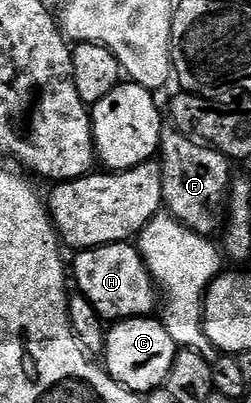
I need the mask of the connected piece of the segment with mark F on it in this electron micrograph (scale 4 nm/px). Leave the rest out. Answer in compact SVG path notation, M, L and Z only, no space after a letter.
M173 129L163 130L158 155L162 164L162 202L165 210L190 231L214 237L222 223L222 202L230 187L231 160L214 147L207 147L205 143Z

